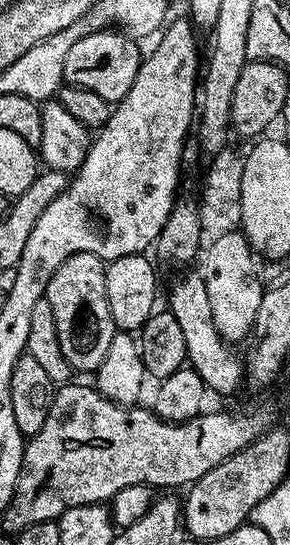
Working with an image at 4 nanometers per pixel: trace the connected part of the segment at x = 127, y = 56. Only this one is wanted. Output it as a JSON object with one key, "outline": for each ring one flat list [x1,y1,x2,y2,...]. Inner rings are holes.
{"outline":[[113,28,83,36,67,52,67,61,63,64,65,82,71,86,88,88,111,104,119,103,123,96,127,96,127,92,131,92,131,84,135,84,135,76,141,67,143,50,137,46,140,45,128,34]]}

